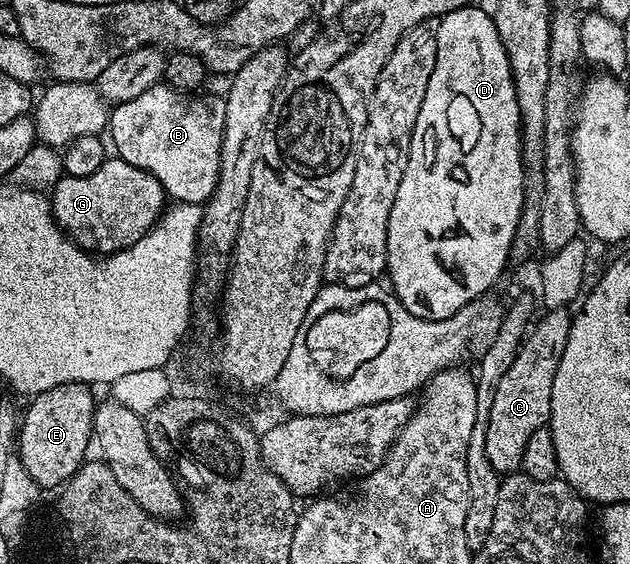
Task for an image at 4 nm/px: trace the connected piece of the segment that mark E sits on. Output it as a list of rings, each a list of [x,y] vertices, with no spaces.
[[[64,383],[43,393],[33,394],[31,401],[34,402],[27,407],[22,421],[20,419],[20,430],[16,435],[16,453],[22,464],[26,466],[26,470],[30,472],[30,476],[33,477],[34,484],[43,490],[54,488],[57,490],[65,486],[75,471],[87,460],[86,452],[92,449],[94,436],[94,407],[96,404],[94,393],[95,390],[89,385]]]

